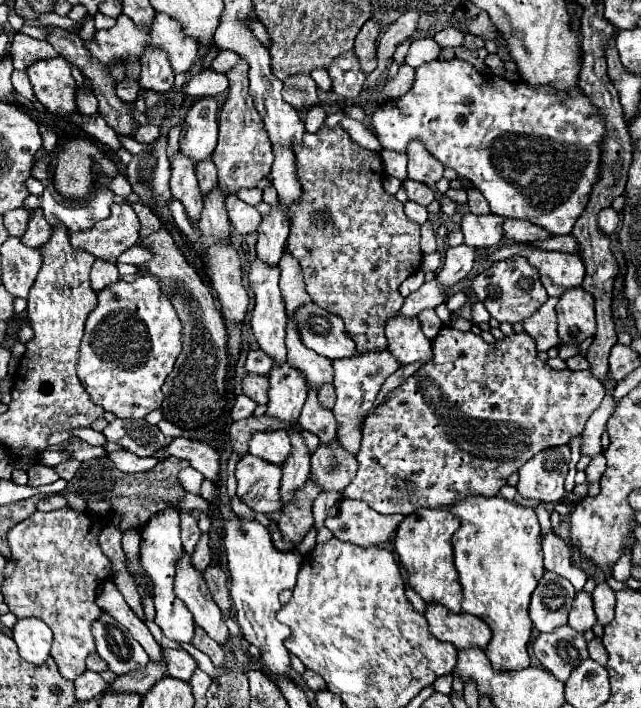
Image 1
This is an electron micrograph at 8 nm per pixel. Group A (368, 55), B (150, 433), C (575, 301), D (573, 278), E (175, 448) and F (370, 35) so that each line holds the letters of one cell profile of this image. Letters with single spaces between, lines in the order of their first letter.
A F
B
C
D
E

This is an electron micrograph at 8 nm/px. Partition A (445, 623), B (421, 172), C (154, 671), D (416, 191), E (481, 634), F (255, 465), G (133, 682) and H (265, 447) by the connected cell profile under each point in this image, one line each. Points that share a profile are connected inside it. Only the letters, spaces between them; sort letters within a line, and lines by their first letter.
A E
B
C G
D
F
H

